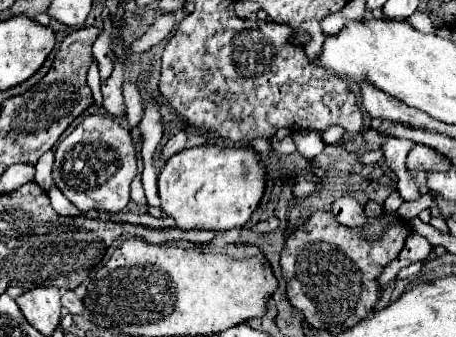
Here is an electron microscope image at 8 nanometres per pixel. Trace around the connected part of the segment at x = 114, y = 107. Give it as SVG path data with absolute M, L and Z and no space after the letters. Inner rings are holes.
M118 61L108 81L102 83L104 109L114 117L124 117L124 101L122 101L122 81L124 81L124 65Z

